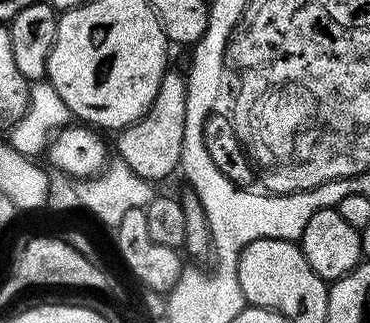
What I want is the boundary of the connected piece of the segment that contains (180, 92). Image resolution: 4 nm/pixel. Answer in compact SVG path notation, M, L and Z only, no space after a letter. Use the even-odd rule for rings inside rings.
M167 70L166 76L160 81L160 89L156 89L156 97L152 101L152 105L147 109L139 119L132 125L123 127L117 132L118 139L118 155L122 158L121 162L136 177L147 181L155 181L154 179L166 179L173 171L179 170L183 148L184 138L184 113L185 113L185 97L186 97L186 76L180 70Z

